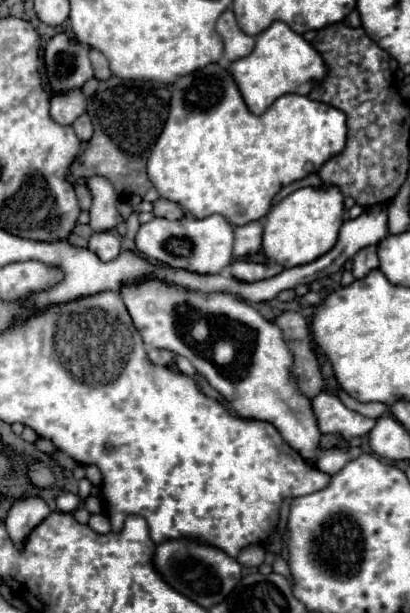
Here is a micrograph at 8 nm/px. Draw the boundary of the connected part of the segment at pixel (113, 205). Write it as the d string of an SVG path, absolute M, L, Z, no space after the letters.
M93 175L93 177L87 177L85 185L93 197L93 203L89 207L89 215L91 215L89 227L103 229L103 227L115 227L117 223L121 223L123 217L117 211L119 197L117 197L111 181L107 177Z

